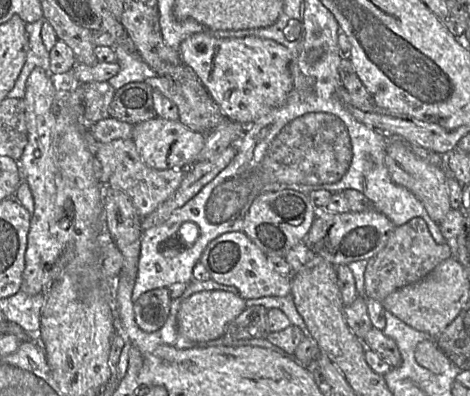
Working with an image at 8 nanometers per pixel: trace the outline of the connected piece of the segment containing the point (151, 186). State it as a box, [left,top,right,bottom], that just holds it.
[95,139,188,218]

